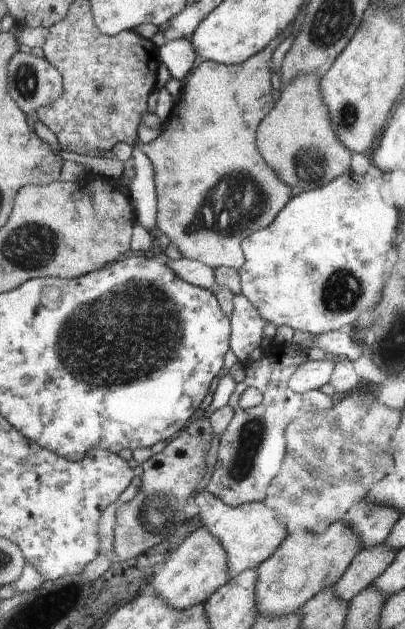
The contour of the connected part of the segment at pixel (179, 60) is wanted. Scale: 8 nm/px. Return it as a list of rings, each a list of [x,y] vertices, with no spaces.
[[[184,37],[168,41],[160,49],[160,61],[164,61],[172,78],[181,82],[190,75],[196,65],[195,56],[190,39]]]

